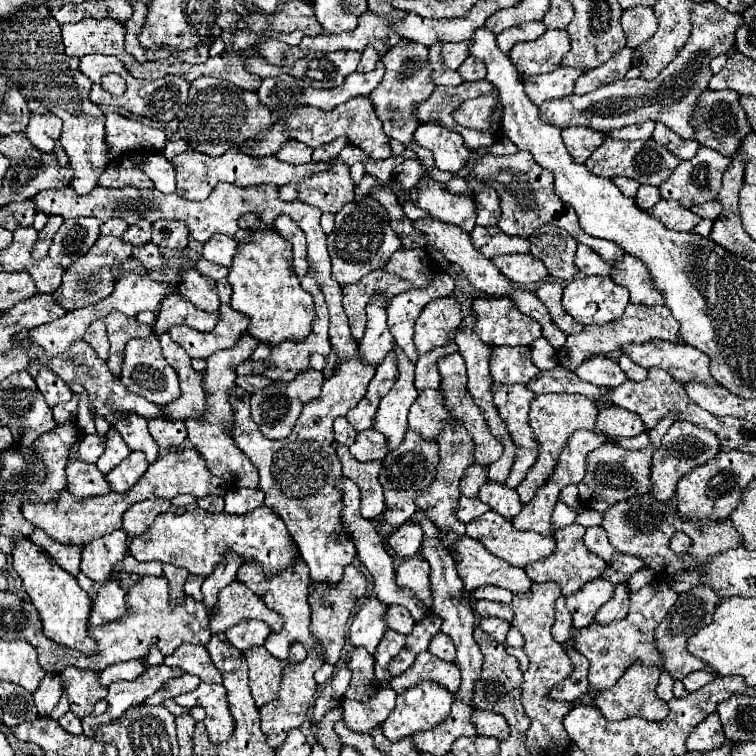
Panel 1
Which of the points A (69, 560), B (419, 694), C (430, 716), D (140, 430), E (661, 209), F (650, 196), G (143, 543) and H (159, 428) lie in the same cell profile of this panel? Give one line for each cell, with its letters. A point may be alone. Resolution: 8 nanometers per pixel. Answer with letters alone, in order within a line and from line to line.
A
B C
D
E
F
G
H

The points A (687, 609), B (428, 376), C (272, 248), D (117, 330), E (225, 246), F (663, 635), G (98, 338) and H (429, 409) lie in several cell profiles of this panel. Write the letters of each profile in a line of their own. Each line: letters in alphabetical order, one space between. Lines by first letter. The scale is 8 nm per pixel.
A F
B
C
D
E
G
H

